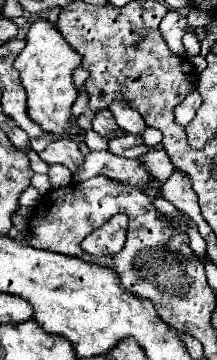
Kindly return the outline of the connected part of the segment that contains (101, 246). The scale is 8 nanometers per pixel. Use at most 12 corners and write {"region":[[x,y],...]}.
{"region":[[113,216],[81,242],[87,254],[107,256],[125,244],[127,216]]}

